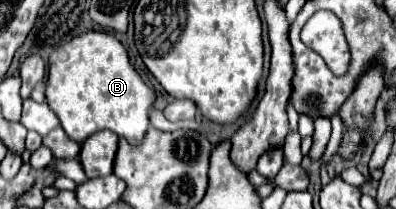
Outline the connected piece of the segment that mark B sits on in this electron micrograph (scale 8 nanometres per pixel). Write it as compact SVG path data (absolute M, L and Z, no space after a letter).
M87 31L51 53L45 95L63 131L77 143L103 129L125 137L133 145L141 143L149 127L149 109L157 99L155 91L143 83L129 63L121 41L103 31Z

